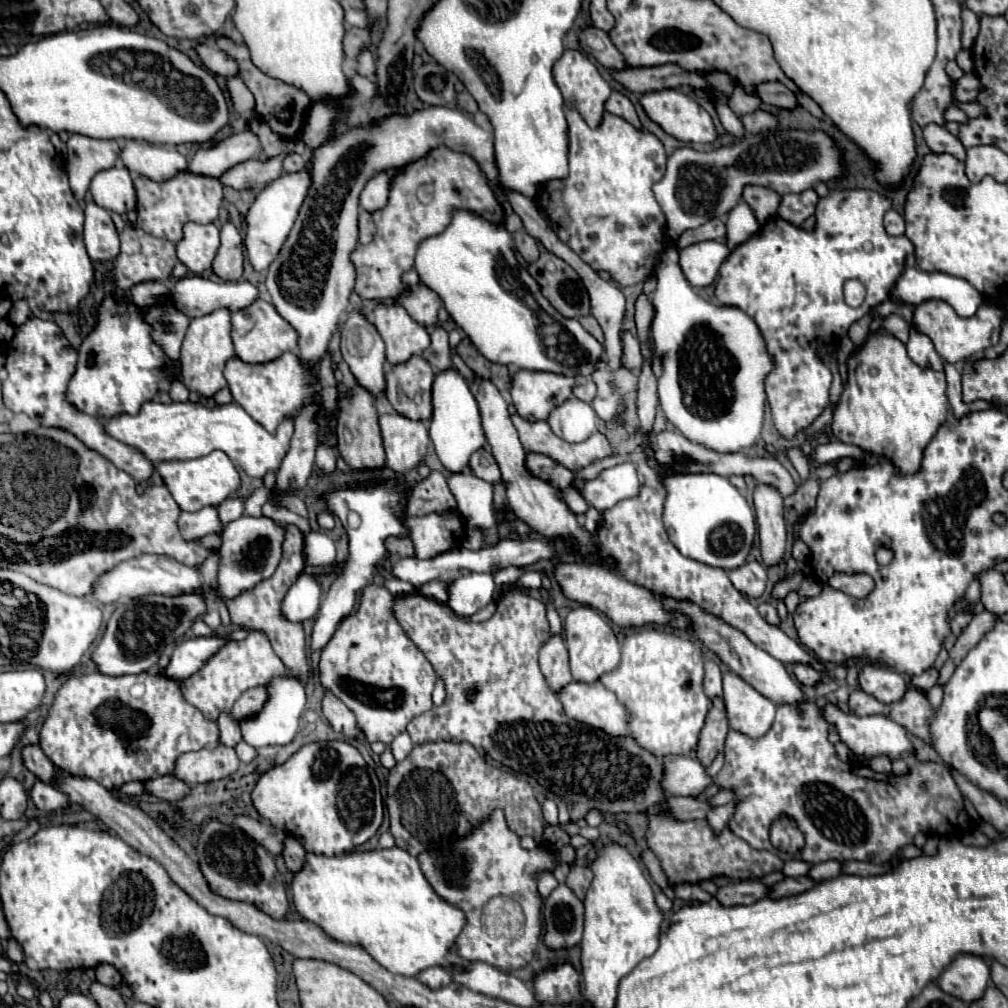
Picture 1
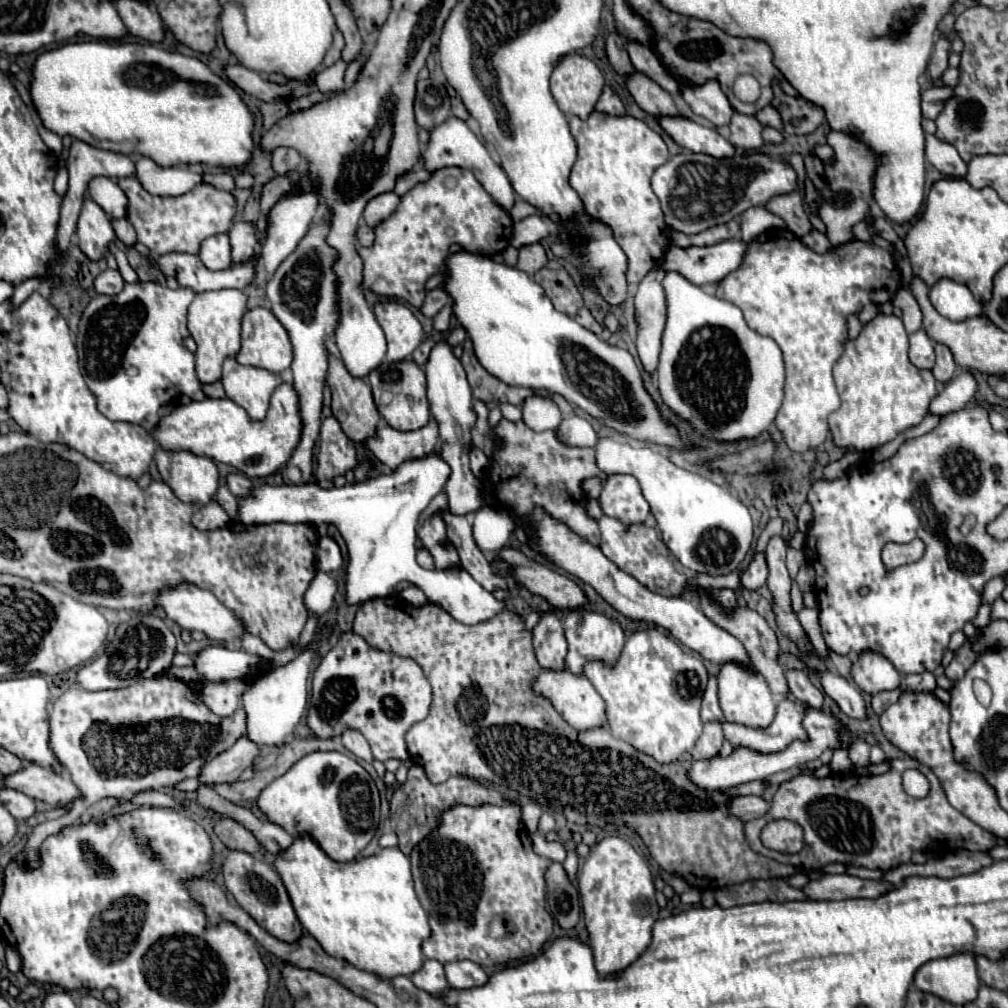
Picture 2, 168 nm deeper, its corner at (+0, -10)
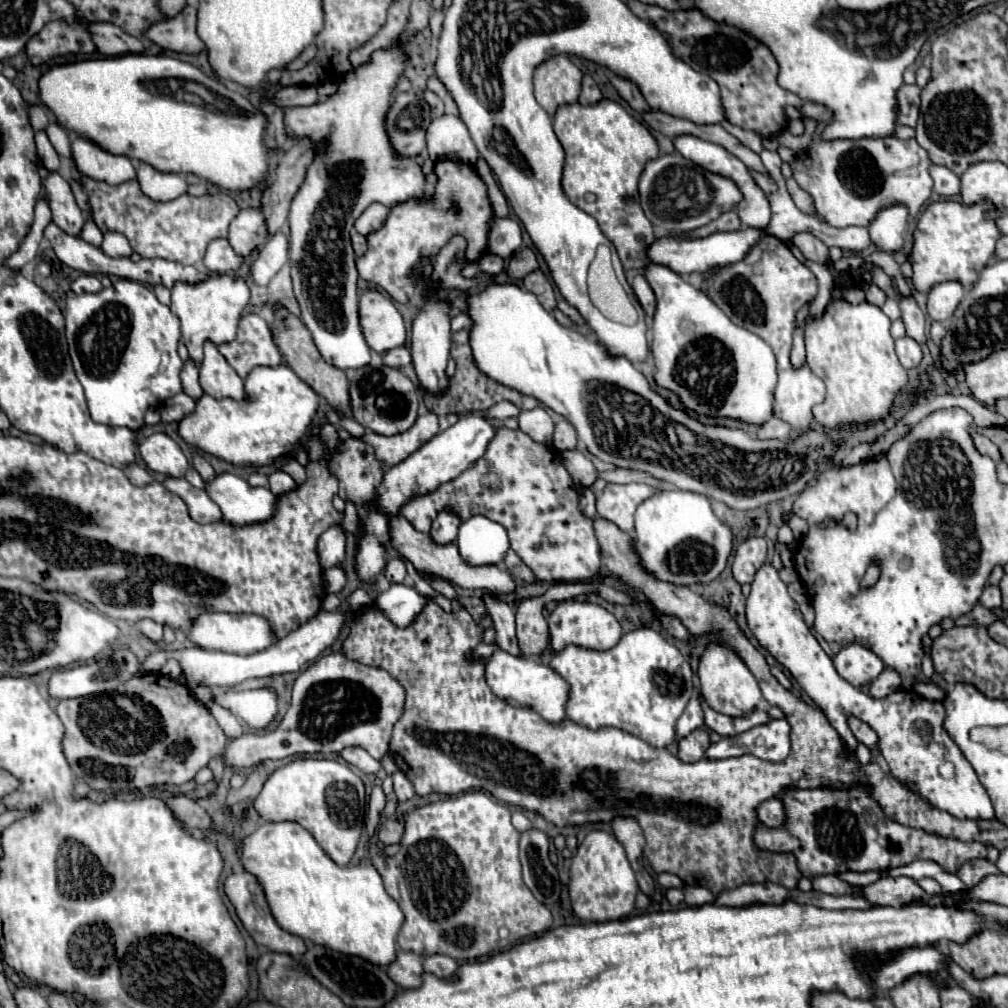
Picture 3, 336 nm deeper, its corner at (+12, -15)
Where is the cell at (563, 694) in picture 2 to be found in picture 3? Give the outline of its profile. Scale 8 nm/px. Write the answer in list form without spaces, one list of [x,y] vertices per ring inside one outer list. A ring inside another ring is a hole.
[[[495,650],[485,668],[485,678],[489,688],[505,702],[513,706],[533,708],[545,722],[561,724],[567,720],[565,704],[569,700],[569,684],[567,680],[557,674],[549,664],[541,662],[539,658],[525,658],[525,656],[509,656],[505,650]]]

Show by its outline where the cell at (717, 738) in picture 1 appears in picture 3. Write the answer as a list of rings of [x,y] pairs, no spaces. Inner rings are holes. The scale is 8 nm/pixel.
[[[697,728],[689,736],[679,740],[679,758],[683,762],[697,762],[705,756],[705,750],[709,748],[709,732],[703,728]]]

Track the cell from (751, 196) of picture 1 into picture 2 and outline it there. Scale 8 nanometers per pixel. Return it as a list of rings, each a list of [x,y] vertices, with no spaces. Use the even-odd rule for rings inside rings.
[[[791,191],[791,193],[785,193],[785,195],[775,195],[765,207],[769,211],[773,211],[775,215],[779,215],[787,223],[789,231],[793,231],[797,237],[805,237],[807,233],[813,231],[809,215],[803,209],[803,201],[801,201],[799,191]]]

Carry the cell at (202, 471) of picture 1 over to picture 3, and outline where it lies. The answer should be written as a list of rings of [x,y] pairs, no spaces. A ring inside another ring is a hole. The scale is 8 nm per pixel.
[[[153,434],[145,438],[139,446],[139,452],[147,468],[151,468],[153,472],[173,478],[183,478],[189,470],[189,462],[185,454],[177,446],[177,442],[165,434]]]

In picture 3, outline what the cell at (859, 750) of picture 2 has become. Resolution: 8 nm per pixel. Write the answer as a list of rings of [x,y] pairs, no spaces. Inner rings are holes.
[[[763,564],[751,584],[751,594],[747,598],[747,624],[759,644],[781,662],[799,686],[817,702],[825,712],[831,726],[841,736],[846,752],[855,752],[858,741],[847,726],[847,714],[853,714],[867,722],[879,736],[879,750],[889,764],[889,772],[901,782],[915,784],[917,792],[927,798],[935,808],[949,812],[959,820],[993,820],[993,804],[981,786],[975,770],[965,760],[961,750],[943,730],[945,708],[941,702],[931,702],[921,698],[913,690],[897,690],[881,700],[853,688],[845,682],[831,658],[823,652],[811,630],[805,626],[799,606],[787,594],[787,586],[781,582],[777,570],[771,564]],[[951,762],[955,766],[953,780],[945,780],[939,774],[939,766]]]

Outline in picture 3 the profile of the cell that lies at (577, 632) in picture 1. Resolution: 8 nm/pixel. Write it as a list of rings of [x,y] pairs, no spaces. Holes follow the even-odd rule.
[[[575,600],[559,602],[557,608],[547,616],[547,622],[551,632],[551,654],[561,652],[569,644],[589,650],[609,650],[621,638],[621,626],[615,620],[615,616],[607,612],[603,606],[589,604],[589,602],[575,602]]]

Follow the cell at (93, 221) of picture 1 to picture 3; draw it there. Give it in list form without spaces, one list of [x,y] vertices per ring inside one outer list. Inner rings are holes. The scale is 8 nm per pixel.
[[[51,172],[45,180],[45,196],[49,198],[49,206],[53,212],[53,222],[71,236],[79,236],[85,224],[83,212],[75,202],[71,186],[57,172]]]

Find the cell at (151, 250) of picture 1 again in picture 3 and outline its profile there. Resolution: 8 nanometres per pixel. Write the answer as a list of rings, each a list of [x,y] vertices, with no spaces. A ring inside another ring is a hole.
[[[83,274],[79,276],[73,284],[71,284],[71,290],[75,294],[85,294],[85,292],[101,292],[101,282],[97,276],[91,276],[91,274]]]

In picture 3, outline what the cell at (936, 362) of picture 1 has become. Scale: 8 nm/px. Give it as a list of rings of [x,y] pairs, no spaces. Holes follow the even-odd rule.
[[[903,336],[899,340],[895,340],[895,352],[899,356],[899,362],[911,370],[911,368],[917,368],[919,362],[921,362],[921,346],[909,338],[909,336]]]

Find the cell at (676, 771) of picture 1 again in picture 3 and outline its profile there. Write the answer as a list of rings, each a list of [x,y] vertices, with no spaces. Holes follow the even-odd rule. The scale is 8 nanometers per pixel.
[[[771,720],[765,726],[757,726],[745,734],[733,738],[721,738],[707,750],[709,760],[723,760],[731,756],[751,754],[765,762],[783,762],[791,752],[791,726],[787,720]]]

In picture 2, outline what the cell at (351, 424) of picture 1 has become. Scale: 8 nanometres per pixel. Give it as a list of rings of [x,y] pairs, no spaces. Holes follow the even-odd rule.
[[[329,353],[329,367],[327,367],[327,385],[333,393],[333,403],[331,403],[331,409],[333,409],[333,415],[337,417],[337,421],[341,423],[343,431],[349,435],[349,439],[357,441],[359,445],[369,437],[373,435],[373,431],[377,429],[377,423],[379,423],[379,415],[377,415],[377,407],[373,403],[373,395],[369,391],[369,383],[365,379],[359,379],[359,377],[353,377],[341,359],[333,357]]]

